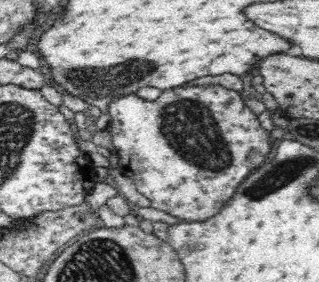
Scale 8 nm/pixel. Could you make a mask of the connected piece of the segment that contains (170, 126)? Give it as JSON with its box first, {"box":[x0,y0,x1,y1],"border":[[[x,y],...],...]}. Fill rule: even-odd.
{"box":[107,84,272,223],"border":[[[209,84],[209,86],[176,86],[162,91],[161,96],[154,101],[141,99],[137,93],[124,94],[112,100],[108,106],[108,111],[110,112],[111,122],[110,127],[107,129],[110,131],[113,146],[117,149],[119,157],[118,166],[122,173],[133,180],[139,194],[143,194],[145,198],[151,201],[151,207],[167,212],[167,214],[175,218],[193,221],[194,223],[203,222],[203,220],[219,214],[219,210],[227,204],[227,200],[235,192],[235,188],[238,187],[237,184],[243,182],[243,179],[255,168],[263,165],[265,156],[269,154],[272,147],[270,132],[261,127],[257,114],[253,113],[244,103],[241,95],[235,90],[227,89],[225,86],[217,84]]]}

